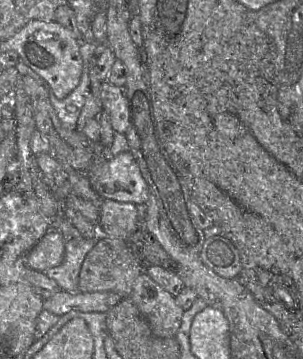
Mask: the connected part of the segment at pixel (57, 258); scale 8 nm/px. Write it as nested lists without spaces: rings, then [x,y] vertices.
[[[49,230],[25,255],[28,268],[45,272],[59,266],[65,255],[65,239],[57,230]]]

